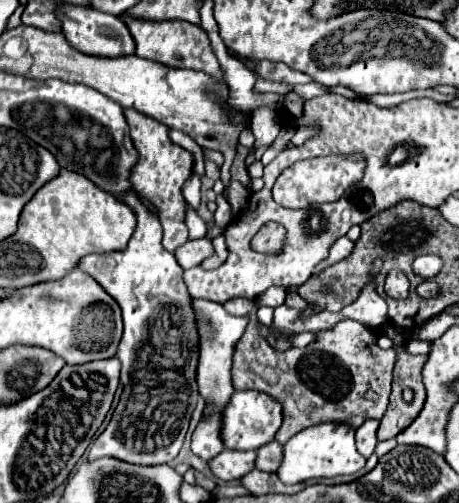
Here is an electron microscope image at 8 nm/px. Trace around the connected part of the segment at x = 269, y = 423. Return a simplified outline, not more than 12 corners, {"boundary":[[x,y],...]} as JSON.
{"boundary":[[235,391],[219,437],[227,449],[273,441],[281,405],[259,391]]}

